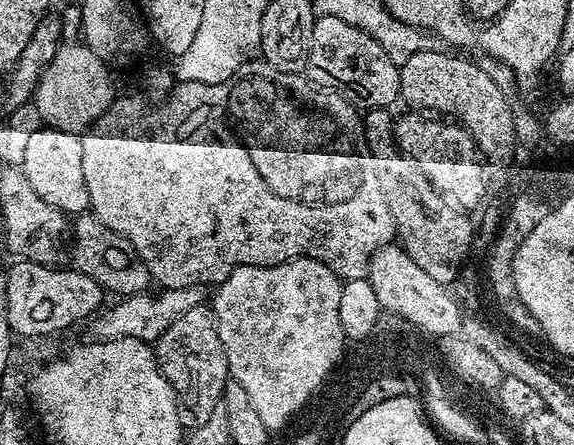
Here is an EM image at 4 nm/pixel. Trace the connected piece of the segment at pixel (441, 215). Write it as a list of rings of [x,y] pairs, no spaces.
[[[369,108],[362,119],[364,140],[368,143],[370,158],[374,158],[374,174],[394,218],[396,240],[405,254],[430,274],[430,278],[449,280],[454,278],[455,270],[465,265],[467,252],[474,248],[472,224],[464,217],[467,215],[437,192],[416,165],[396,147],[392,114],[386,108]]]

